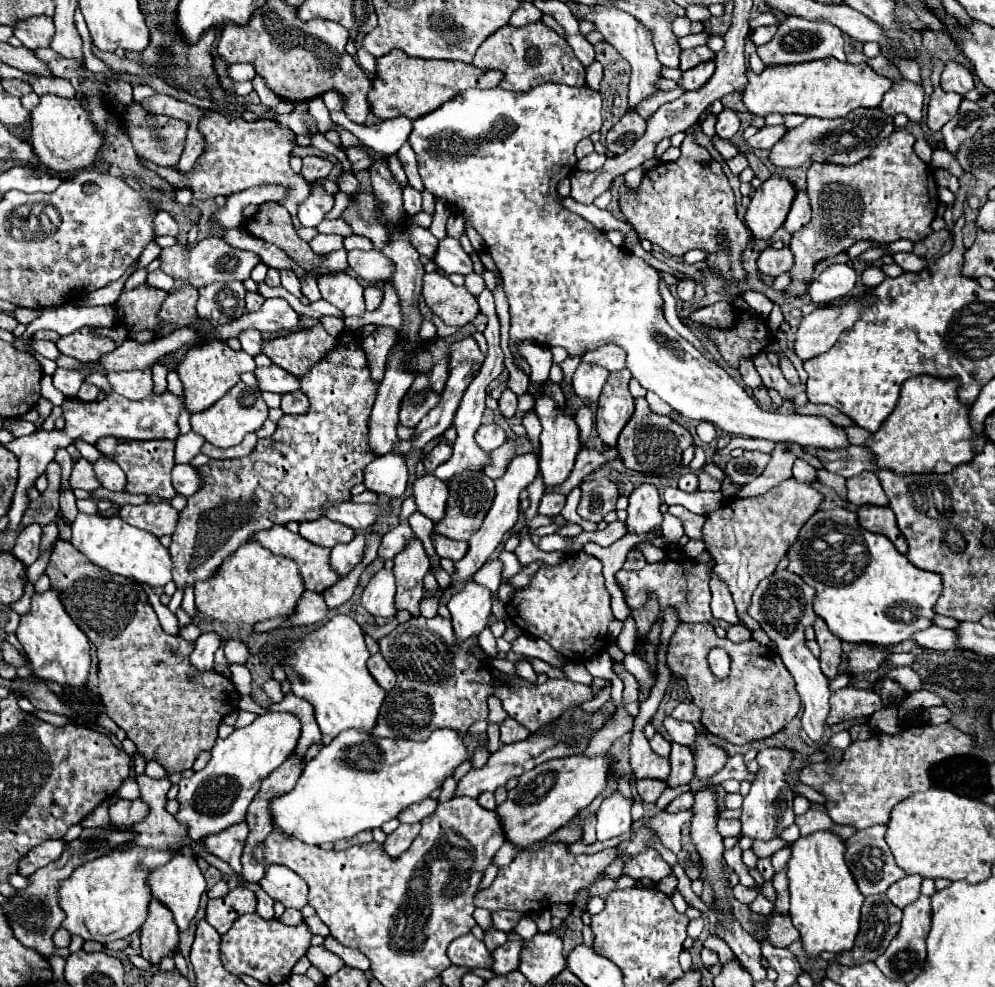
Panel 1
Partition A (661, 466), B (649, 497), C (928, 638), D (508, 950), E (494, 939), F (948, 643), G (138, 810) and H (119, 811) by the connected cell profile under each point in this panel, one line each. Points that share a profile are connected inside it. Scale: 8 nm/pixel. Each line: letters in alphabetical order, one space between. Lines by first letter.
A
B
C F
D
E
G H

